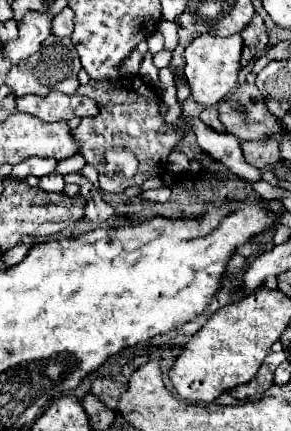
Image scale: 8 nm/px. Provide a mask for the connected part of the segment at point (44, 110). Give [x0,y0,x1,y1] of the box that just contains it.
[17,92,99,122]

